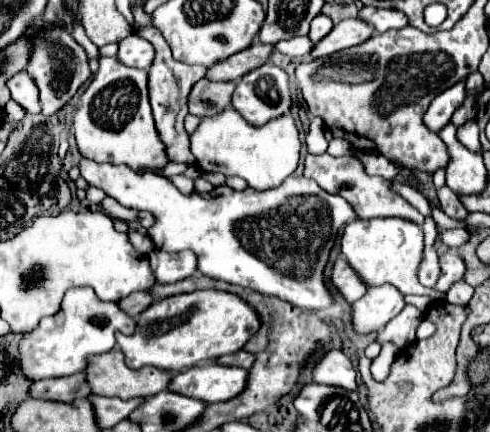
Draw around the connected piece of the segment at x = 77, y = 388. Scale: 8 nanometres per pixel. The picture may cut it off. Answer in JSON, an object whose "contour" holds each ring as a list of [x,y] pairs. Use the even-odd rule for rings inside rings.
{"contour":[[[76,373],[76,375],[68,375],[68,377],[58,377],[58,379],[42,379],[42,381],[34,381],[30,383],[28,395],[32,399],[46,399],[46,401],[62,401],[62,403],[70,403],[74,399],[82,399],[88,397],[90,385],[84,377],[84,373]]]}

